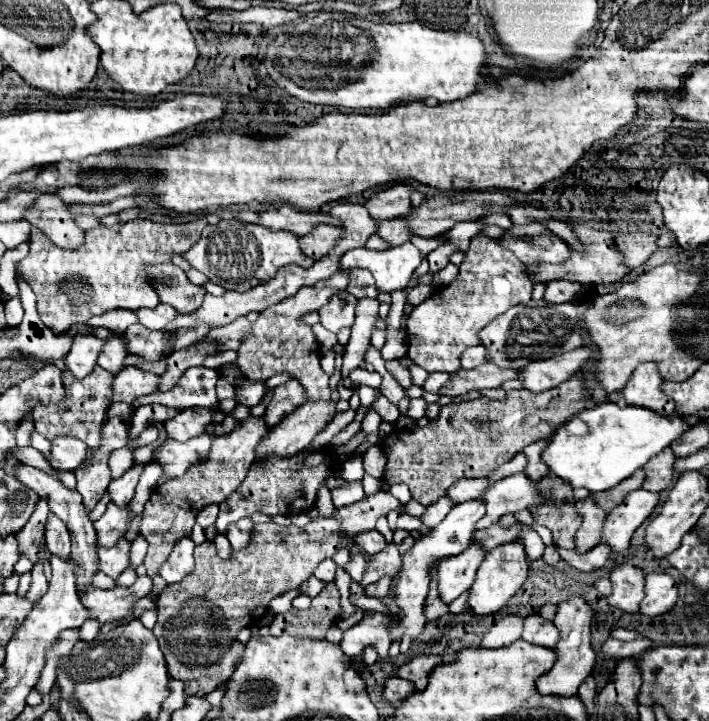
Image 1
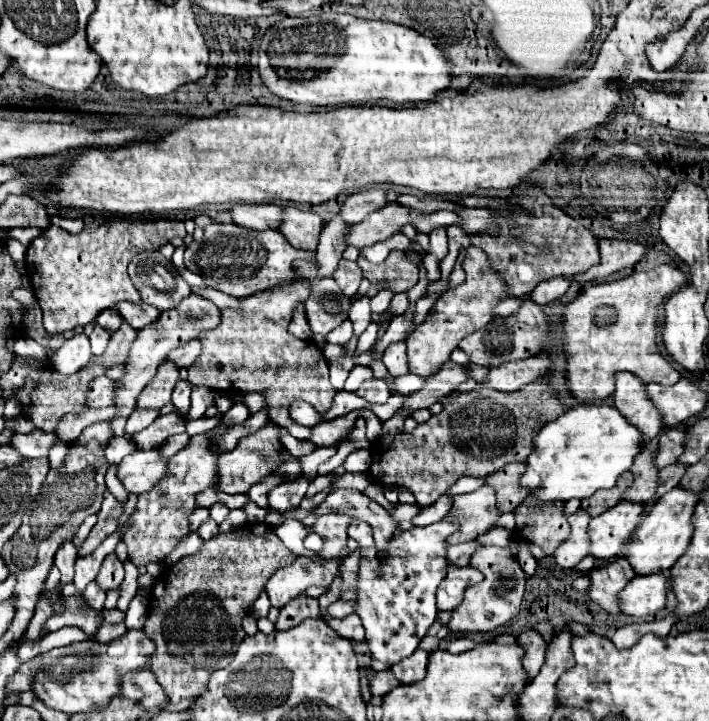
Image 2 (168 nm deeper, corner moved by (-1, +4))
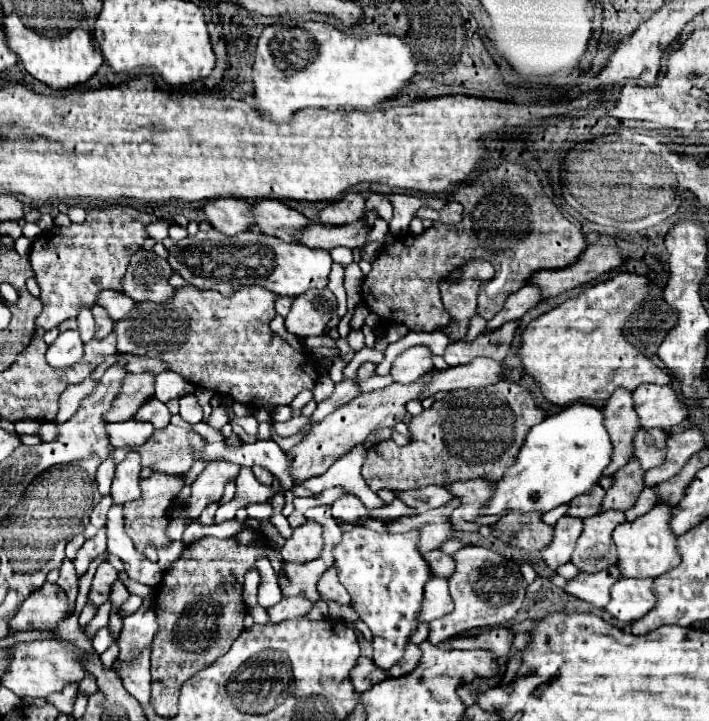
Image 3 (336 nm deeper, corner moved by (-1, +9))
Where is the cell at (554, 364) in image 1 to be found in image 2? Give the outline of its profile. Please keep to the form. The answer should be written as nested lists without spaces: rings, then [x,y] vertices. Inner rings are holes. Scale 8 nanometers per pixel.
[[[546,357],[508,361],[496,367],[490,365],[484,385],[496,391],[518,391],[518,387],[524,387],[526,383],[544,377],[548,371],[550,371],[550,359]]]

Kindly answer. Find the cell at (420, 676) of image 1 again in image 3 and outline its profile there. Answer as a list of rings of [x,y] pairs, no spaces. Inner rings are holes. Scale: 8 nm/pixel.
[[[408,644],[406,646],[406,654],[404,654],[404,658],[400,660],[400,662],[396,662],[390,670],[388,670],[388,674],[390,676],[404,676],[404,674],[410,674],[416,666],[418,666],[418,662],[420,662],[420,656],[422,656],[422,650],[420,650],[420,646],[416,646],[416,644]]]

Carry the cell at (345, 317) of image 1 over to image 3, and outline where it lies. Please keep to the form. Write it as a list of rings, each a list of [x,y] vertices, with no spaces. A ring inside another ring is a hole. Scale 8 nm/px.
[[[306,290],[306,294],[300,294],[292,300],[290,314],[286,316],[286,330],[304,338],[314,334],[324,334],[328,328],[328,322],[334,314],[332,308],[334,296],[330,290]]]

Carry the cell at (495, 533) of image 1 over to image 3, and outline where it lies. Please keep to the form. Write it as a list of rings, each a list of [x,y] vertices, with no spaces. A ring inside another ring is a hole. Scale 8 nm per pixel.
[[[432,550],[424,554],[430,562],[430,570],[434,576],[450,576],[454,574],[454,558],[442,550]]]

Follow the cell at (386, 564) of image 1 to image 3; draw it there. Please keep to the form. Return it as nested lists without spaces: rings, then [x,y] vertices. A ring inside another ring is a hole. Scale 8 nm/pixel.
[[[332,566],[330,570],[326,570],[326,574],[318,580],[318,592],[320,592],[326,600],[336,600],[338,604],[350,604],[350,596],[348,596],[348,594],[340,594],[336,566]]]

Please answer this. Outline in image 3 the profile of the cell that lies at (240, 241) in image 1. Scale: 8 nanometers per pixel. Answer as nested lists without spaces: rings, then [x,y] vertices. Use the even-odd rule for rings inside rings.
[[[210,228],[196,236],[196,240],[186,240],[186,244],[176,242],[170,248],[170,266],[182,278],[186,278],[196,288],[218,290],[220,294],[232,294],[242,286],[262,286],[278,296],[298,296],[308,288],[326,288],[328,274],[332,266],[330,252],[310,250],[302,244],[288,244],[280,238],[270,238],[260,234],[260,242],[238,242],[238,246],[224,240],[224,234]]]

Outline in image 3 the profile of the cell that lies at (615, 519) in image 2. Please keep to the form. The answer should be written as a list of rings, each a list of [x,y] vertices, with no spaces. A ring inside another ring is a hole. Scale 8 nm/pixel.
[[[606,510],[594,518],[584,518],[584,532],[576,542],[572,564],[584,572],[598,572],[616,562],[612,530],[626,522],[622,510]]]

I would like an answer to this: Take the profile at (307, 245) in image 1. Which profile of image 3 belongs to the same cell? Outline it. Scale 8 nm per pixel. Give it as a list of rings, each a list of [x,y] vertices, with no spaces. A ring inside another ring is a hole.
[[[268,198],[254,206],[256,224],[264,234],[276,236],[284,242],[298,242],[298,234],[306,228],[306,222],[310,222],[304,214],[290,208],[286,202]]]

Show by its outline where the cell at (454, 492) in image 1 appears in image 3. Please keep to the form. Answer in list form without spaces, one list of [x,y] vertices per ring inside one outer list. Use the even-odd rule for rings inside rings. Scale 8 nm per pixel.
[[[396,498],[396,500],[394,500],[392,504],[388,504],[384,510],[370,512],[370,518],[380,518],[380,520],[398,520],[398,518],[408,516],[408,514],[416,514],[416,508],[406,506],[400,498]]]

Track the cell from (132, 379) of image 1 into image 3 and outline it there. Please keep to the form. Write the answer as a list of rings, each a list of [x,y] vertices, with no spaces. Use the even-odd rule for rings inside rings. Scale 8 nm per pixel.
[[[86,378],[86,382],[80,382],[80,384],[68,386],[60,396],[60,410],[58,410],[56,422],[70,420],[76,414],[80,402],[94,390],[94,386],[96,386],[96,382],[92,378]]]

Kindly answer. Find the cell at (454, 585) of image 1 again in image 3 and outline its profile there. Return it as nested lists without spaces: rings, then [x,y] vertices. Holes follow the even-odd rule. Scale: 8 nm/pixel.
[[[430,578],[424,590],[424,602],[420,610],[420,622],[432,622],[434,618],[442,618],[454,610],[454,602],[448,590],[448,578]]]

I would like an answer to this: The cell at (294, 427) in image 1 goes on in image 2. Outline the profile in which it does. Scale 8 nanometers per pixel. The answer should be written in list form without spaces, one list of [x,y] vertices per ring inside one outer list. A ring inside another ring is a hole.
[[[270,423],[270,425],[262,427],[262,429],[256,431],[256,433],[242,437],[234,451],[228,451],[228,453],[218,455],[218,461],[216,461],[216,463],[218,463],[218,465],[216,465],[216,471],[218,471],[216,489],[218,489],[218,491],[224,491],[224,493],[228,493],[228,495],[248,493],[248,489],[250,489],[252,485],[260,483],[266,475],[270,475],[272,469],[282,463],[282,457],[280,457],[282,443],[280,443],[280,439],[278,439],[278,431],[280,431],[278,425],[276,425],[276,423]],[[262,457],[268,457],[268,461],[262,461]]]

